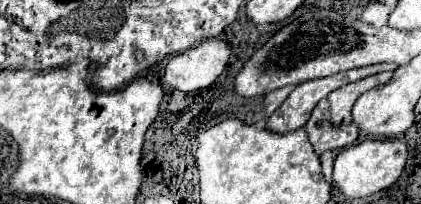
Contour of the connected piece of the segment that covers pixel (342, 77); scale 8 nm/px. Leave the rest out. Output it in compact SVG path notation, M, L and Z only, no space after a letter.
M372 64L372 66L362 66L362 68L352 68L352 70L346 70L346 72L338 72L338 74L332 74L332 76L324 76L324 78L316 78L316 80L310 80L310 82L304 82L304 84L298 84L292 94L274 110L272 116L268 116L266 120L266 128L270 132L276 132L276 134L286 134L286 132L294 132L296 128L302 128L306 126L310 114L312 114L312 108L322 100L326 98L332 90L348 84L348 82L356 82L356 80L362 80L366 76L372 76L372 74L378 74L378 72L384 72L384 70L396 70L398 66L396 64Z

